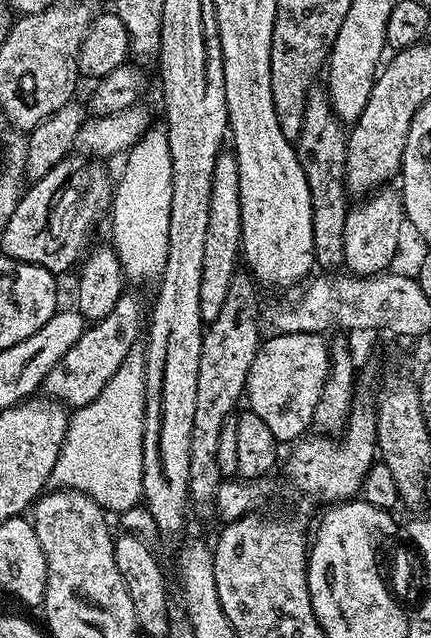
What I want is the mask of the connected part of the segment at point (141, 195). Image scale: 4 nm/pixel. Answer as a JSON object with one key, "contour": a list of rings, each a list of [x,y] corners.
{"contour":[[[152,126],[126,152],[127,164],[123,176],[115,187],[115,200],[111,203],[111,239],[124,276],[132,284],[141,285],[146,279],[158,280],[165,269],[165,257],[169,253],[169,201],[173,201],[173,181],[171,180],[171,158],[169,157],[169,137],[162,126]]]}

